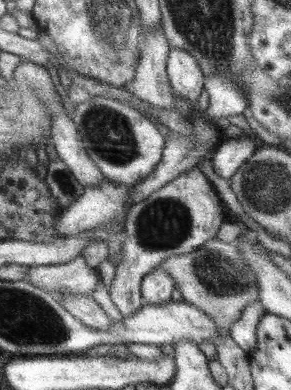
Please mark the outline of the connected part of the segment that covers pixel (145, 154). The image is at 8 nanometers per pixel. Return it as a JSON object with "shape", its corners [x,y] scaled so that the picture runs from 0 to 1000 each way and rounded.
{"shape":[[[313,246],[302,259],[244,272],[241,282],[244,303],[258,313],[261,336],[275,346],[285,379],[361,462],[450,477],[512,449],[553,410],[557,385],[564,382],[560,346],[546,341],[519,308],[485,295],[450,272],[426,269],[388,254]]]}

